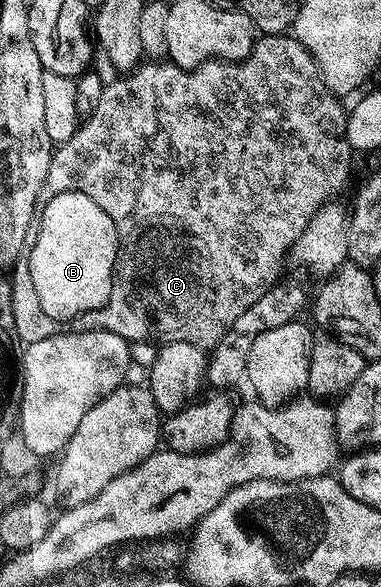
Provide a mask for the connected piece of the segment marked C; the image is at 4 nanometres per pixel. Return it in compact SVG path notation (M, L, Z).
M280 34L277 36L260 35L256 39L255 45L251 47L250 56L246 56L243 60L206 60L204 64L199 64L196 68L182 68L170 62L143 62L131 69L130 72L120 75L120 80L115 80L106 85L101 94L101 102L97 102L97 110L93 110L91 116L86 117L80 123L79 129L73 134L73 138L69 138L69 142L58 145L52 151L51 161L49 162L49 174L45 174L45 182L43 183L42 199L49 201L66 191L80 191L81 194L87 194L89 198L93 198L105 213L112 218L114 226L116 226L117 238L119 239L119 249L116 251L115 273L112 282L112 294L103 308L93 309L92 312L82 313L80 316L74 317L69 322L70 331L73 332L96 332L97 330L105 330L117 334L121 338L125 338L128 342L137 340L149 340L158 342L160 345L172 344L173 342L189 342L193 346L204 350L214 349L215 345L221 342L221 338L225 338L225 334L233 326L233 322L237 322L237 318L241 318L241 314L245 314L245 310L249 310L249 306L253 306L253 302L257 302L257 298L261 298L261 294L265 294L269 289L274 288L280 283L283 272L283 259L287 256L287 251L294 249L298 241L302 238L303 232L307 231L309 223L324 211L323 204L330 202L334 196L339 196L347 188L347 183L351 180L351 155L353 149L351 143L347 141L347 117L348 113L343 112L340 97L334 96L332 92L325 86L325 82L319 73L319 67L314 58L309 54L309 50L305 50L305 46L301 46L301 42L295 39L291 34Z

